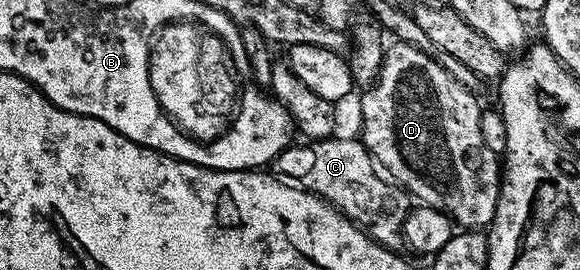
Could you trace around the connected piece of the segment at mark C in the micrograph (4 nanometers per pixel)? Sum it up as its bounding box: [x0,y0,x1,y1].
[272,137,411,244]

